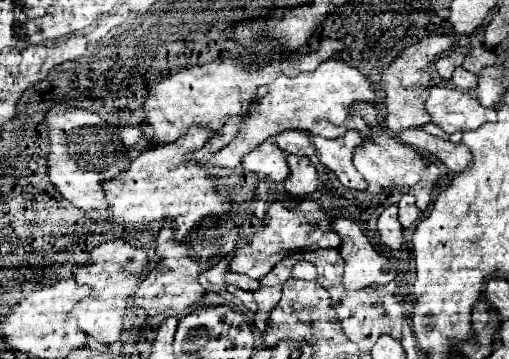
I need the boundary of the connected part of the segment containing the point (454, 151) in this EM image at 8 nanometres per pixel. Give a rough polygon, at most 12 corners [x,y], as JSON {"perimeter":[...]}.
{"perimeter":[[444,141],[436,157],[452,173],[470,163],[466,145]]}

